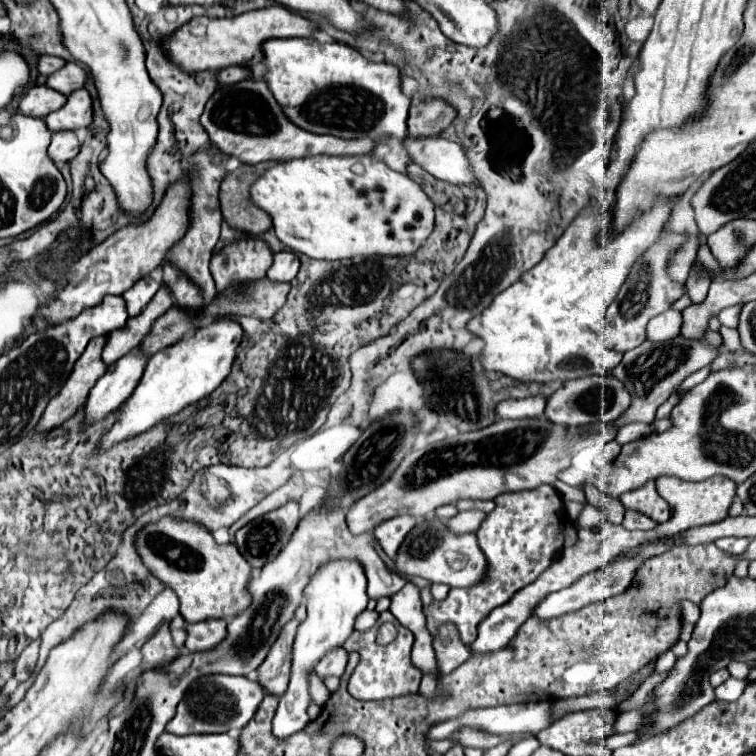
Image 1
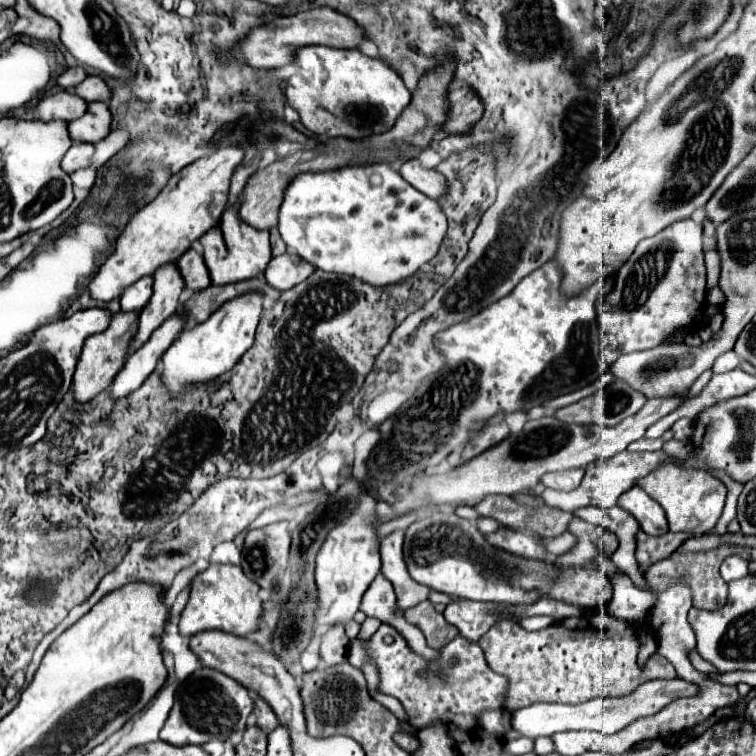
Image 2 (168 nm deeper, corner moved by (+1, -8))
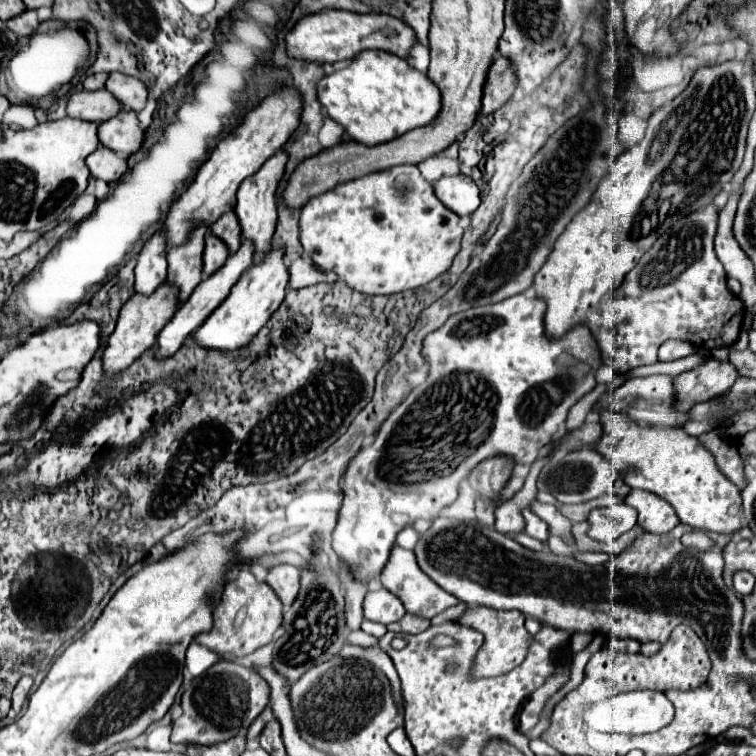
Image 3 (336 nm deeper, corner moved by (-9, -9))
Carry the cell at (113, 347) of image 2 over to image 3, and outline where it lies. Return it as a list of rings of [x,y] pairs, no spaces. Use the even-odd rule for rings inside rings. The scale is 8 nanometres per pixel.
[[[162,285],[158,287],[158,291],[154,291],[152,295],[134,295],[130,297],[124,307],[120,309],[120,317],[116,323],[114,333],[110,335],[106,349],[102,353],[102,369],[104,375],[108,379],[118,377],[124,369],[128,369],[142,353],[146,353],[150,347],[154,347],[156,343],[156,335],[162,331],[162,327],[172,319],[172,315],[176,313],[176,291],[174,287]]]

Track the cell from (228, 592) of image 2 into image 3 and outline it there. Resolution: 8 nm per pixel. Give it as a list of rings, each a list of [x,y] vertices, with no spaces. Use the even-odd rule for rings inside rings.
[[[242,569],[238,571],[238,577],[226,579],[222,595],[214,605],[212,617],[214,617],[212,629],[198,633],[194,641],[212,651],[234,653],[242,657],[272,641],[276,629],[282,623],[282,601],[274,595],[272,587],[268,587],[266,583],[260,583],[248,569]]]

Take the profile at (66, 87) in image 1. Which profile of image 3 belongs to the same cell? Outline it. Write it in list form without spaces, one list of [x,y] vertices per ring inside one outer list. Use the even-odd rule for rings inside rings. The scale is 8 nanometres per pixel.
[[[110,73],[106,85],[106,91],[112,91],[112,95],[120,101],[120,105],[124,109],[132,109],[132,111],[140,111],[146,105],[146,85],[140,83],[140,79],[124,75],[124,73]]]

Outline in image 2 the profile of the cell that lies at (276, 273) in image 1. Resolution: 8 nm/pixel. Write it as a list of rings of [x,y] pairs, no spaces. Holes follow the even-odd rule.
[[[280,254],[268,262],[266,282],[272,288],[284,292],[304,282],[314,272],[316,272],[316,266],[312,266],[310,262],[304,262],[296,254]]]

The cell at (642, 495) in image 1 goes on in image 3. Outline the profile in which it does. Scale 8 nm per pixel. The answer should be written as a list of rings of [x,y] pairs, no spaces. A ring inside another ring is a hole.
[[[632,489],[624,499],[624,503],[628,503],[638,511],[638,525],[644,531],[668,533],[680,523],[680,519],[676,517],[676,511],[662,497],[654,493]]]

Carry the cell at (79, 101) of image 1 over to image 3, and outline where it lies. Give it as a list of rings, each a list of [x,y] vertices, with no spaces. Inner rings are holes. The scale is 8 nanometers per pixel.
[[[120,109],[116,117],[98,123],[98,141],[112,151],[136,153],[142,145],[144,131],[138,127],[138,119],[134,111]]]

